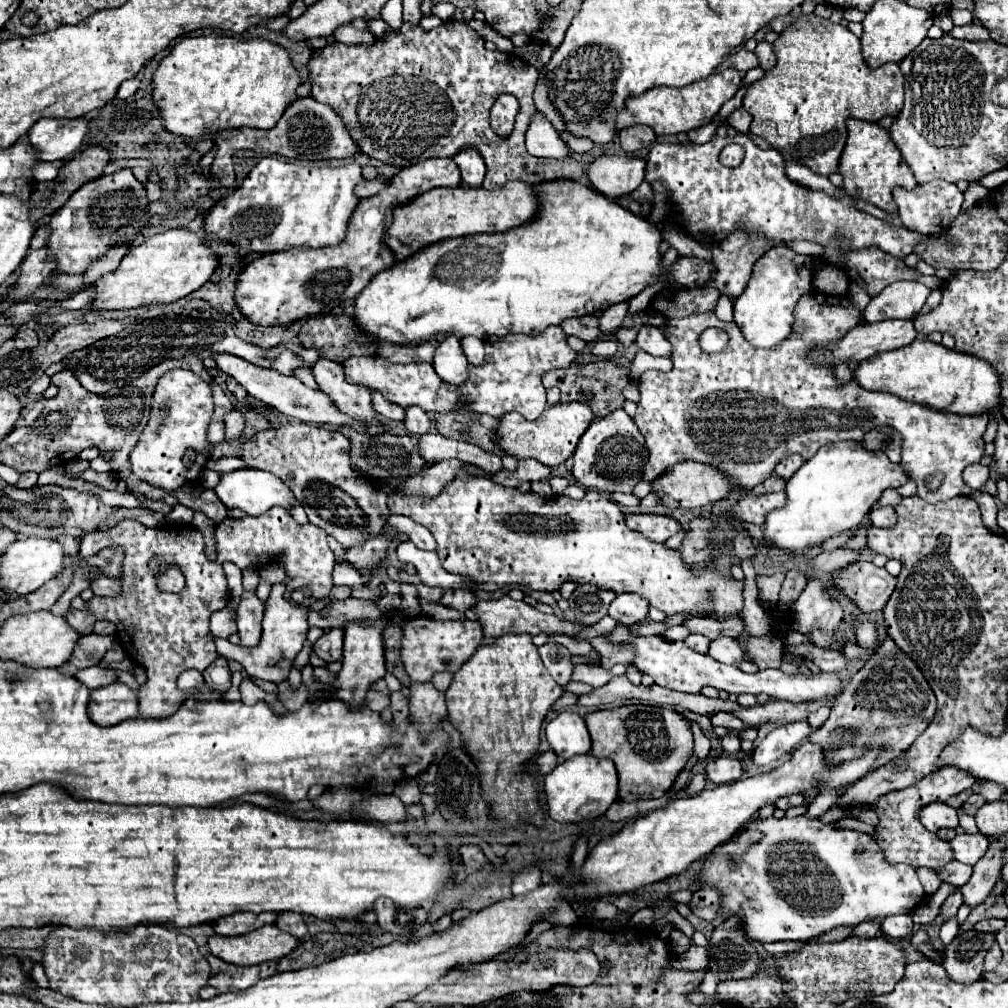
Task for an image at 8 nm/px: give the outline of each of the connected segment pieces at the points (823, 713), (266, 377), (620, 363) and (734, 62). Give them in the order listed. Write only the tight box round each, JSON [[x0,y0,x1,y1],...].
[[807,706,829,730],[211,354,371,436],[543,356,631,418],[717,48,759,74]]

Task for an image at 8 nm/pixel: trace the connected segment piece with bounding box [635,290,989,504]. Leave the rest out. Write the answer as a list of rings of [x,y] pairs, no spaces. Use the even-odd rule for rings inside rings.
[[[815,290],[797,304],[795,330],[803,332],[793,332],[781,346],[769,350],[749,346],[735,322],[721,322],[713,312],[667,322],[665,338],[673,346],[673,370],[645,370],[639,378],[641,400],[635,422],[649,450],[643,480],[653,480],[679,462],[695,460],[725,470],[737,486],[751,490],[773,474],[777,462],[793,452],[809,460],[825,444],[841,440],[861,442],[869,430],[891,426],[903,438],[901,466],[917,482],[917,496],[933,504],[969,494],[971,488],[963,482],[961,472],[985,454],[981,436],[989,414],[959,416],[901,400],[889,392],[865,390],[857,380],[839,384],[835,368],[817,364],[809,346],[839,342],[859,322],[861,314],[847,296],[827,296]],[[709,326],[727,330],[729,346],[725,352],[705,354],[699,348],[697,338]],[[799,412],[801,418],[793,418]],[[933,474],[943,474],[937,490],[929,490],[925,482]]]

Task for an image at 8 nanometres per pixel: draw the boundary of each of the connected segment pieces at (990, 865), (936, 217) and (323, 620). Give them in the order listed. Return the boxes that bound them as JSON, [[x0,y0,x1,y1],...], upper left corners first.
[[961,842,1005,908],[893,180,963,234],[307,598,381,630]]

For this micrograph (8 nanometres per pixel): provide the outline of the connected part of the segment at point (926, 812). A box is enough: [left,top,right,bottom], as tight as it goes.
[919,802,959,832]

